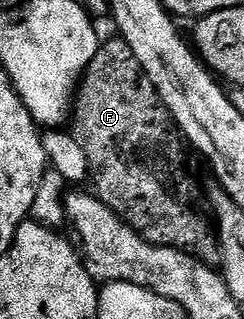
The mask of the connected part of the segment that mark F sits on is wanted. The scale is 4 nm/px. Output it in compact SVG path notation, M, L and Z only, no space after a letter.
M114 36L110 42L108 40L102 41L101 46L97 49L95 56L91 60L91 64L85 69L75 99L75 109L71 114L71 133L74 138L80 141L83 152L87 152L87 164L89 165L91 183L93 182L94 186L92 186L92 189L97 197L100 198L103 204L107 204L107 208L111 208L114 212L121 215L134 230L141 233L145 237L146 242L153 242L156 246L170 246L176 250L182 250L185 254L191 254L194 258L198 258L200 262L206 264L221 262L221 243L217 241L215 218L207 201L206 187L201 187L200 180L193 175L193 170L189 167L189 158L185 155L187 146L183 141L182 135L179 133L172 116L170 116L168 108L162 104L161 96L151 84L151 80L142 74L139 60L124 38Z

